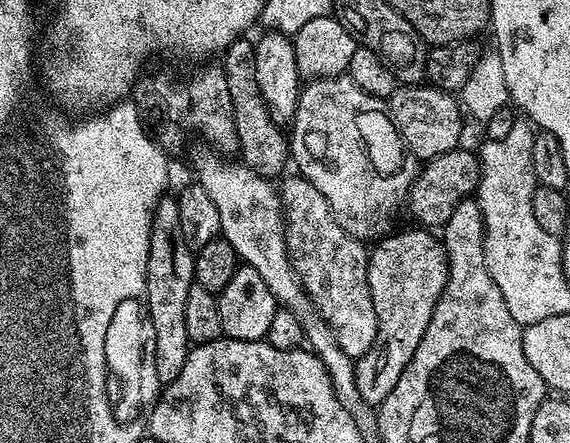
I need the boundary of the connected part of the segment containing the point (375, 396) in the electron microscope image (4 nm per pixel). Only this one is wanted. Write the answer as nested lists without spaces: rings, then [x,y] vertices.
[[[394,230],[369,253],[369,284],[377,310],[377,336],[369,352],[356,360],[357,372],[353,375],[365,403],[380,405],[387,393],[395,389],[399,377],[403,377],[403,369],[407,369],[411,357],[415,357],[415,349],[419,349],[431,313],[435,313],[435,305],[447,285],[449,258],[444,242],[438,236],[436,239],[432,230],[417,230],[421,231]]]

